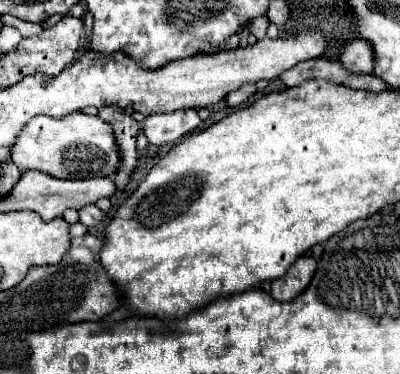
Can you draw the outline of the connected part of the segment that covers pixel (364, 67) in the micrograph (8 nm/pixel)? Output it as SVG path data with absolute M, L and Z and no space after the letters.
M362 38L350 40L344 50L340 52L340 62L350 70L350 72L362 72L362 74L372 74L374 70L374 52L372 44L368 44Z

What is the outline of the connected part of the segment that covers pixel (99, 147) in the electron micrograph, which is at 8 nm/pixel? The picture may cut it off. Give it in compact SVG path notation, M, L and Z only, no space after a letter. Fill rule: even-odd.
M72 112L60 120L48 116L32 118L12 146L12 160L20 170L38 170L64 180L114 178L120 166L112 126L98 116L88 116L84 112Z

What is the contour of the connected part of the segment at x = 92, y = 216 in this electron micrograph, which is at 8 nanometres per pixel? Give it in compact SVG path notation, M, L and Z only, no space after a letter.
M92 204L92 206L84 206L78 214L80 214L80 222L82 222L84 226L94 226L94 224L98 224L102 218L106 218L106 214L104 214L102 210L98 210L94 204Z

